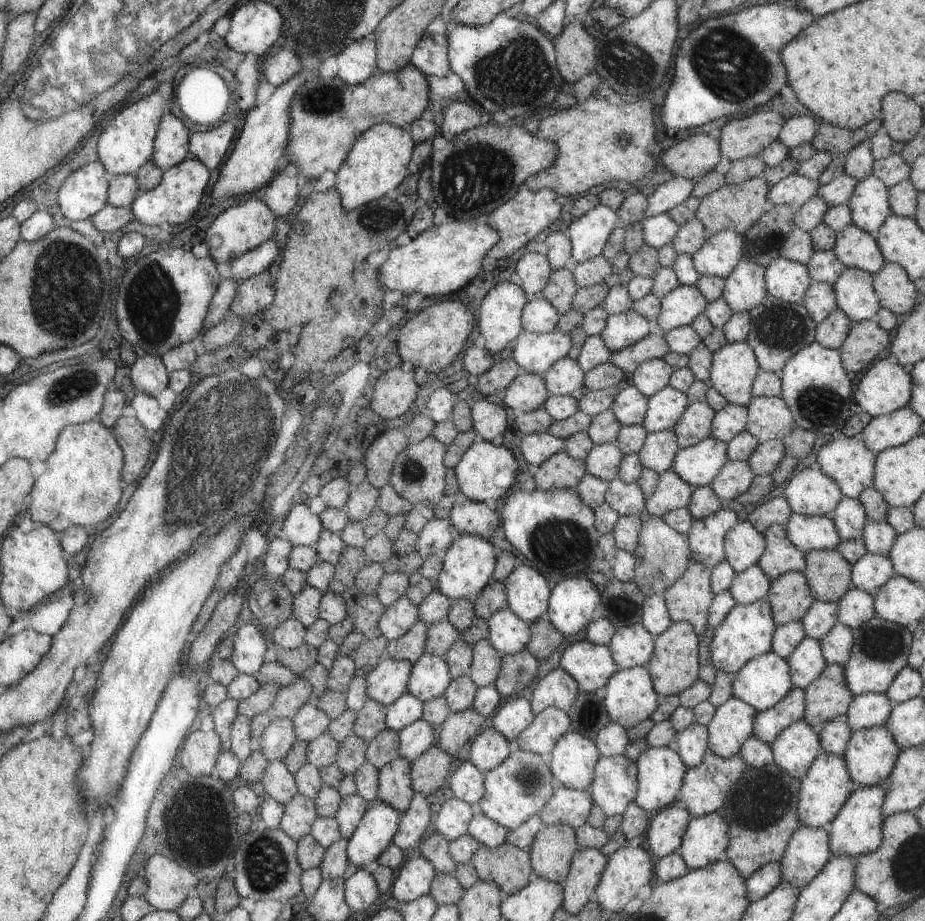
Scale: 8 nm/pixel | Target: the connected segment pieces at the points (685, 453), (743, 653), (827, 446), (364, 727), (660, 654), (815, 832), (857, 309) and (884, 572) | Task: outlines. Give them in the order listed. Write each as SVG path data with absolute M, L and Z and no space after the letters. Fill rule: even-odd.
M709 436L678 450L670 469L694 489L708 485L727 459L725 443Z
M767 599L756 600L751 604L735 604L725 618L713 629L709 643L709 660L719 671L734 675L748 660L770 650L775 622Z
M839 436L837 440L831 440L821 446L815 462L818 470L835 482L843 497L855 499L873 480L874 456L857 437Z
M365 700L365 704L356 712L352 734L367 742L375 738L385 728L386 707L373 700Z
M686 621L672 622L667 630L654 637L653 654L644 667L651 676L653 690L661 698L667 695L678 695L698 679L698 642L698 635Z
M799 825L778 860L781 880L793 888L803 888L831 858L829 832L824 827Z
M845 267L832 284L836 307L851 324L871 319L880 309L873 292L872 275L864 270Z
M870 552L863 554L850 567L850 588L862 590L871 595L879 586L885 584L889 578L895 575L888 556L876 555Z

